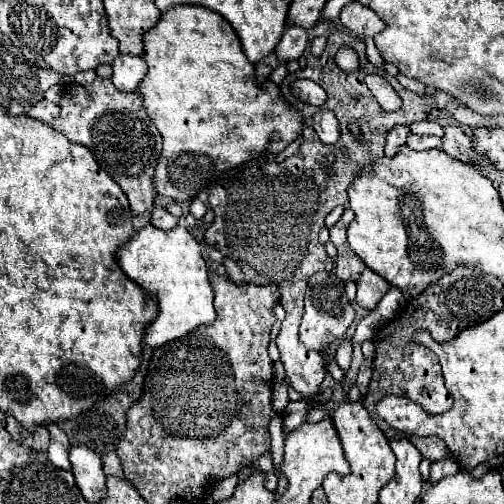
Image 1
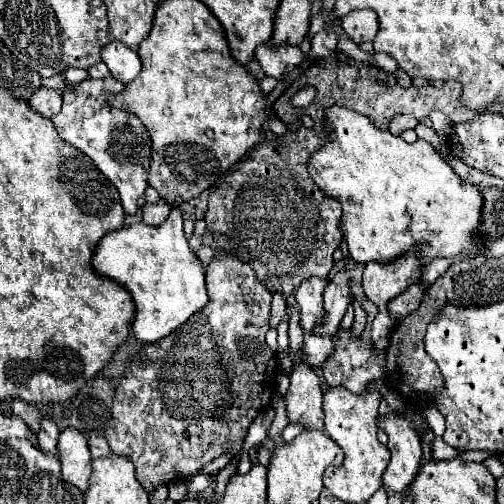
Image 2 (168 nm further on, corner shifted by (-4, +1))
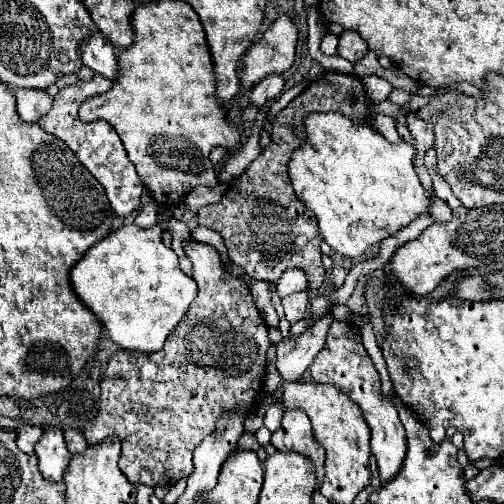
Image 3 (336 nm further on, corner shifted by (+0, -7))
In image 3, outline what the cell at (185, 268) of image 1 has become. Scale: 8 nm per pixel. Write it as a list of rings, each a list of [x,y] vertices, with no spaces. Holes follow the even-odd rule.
[[[125,224],[89,248],[89,252],[85,252],[85,256],[69,272],[77,298],[81,298],[81,302],[97,316],[107,336],[125,350],[157,352],[163,348],[169,332],[181,322],[191,302],[197,298],[197,284],[191,276],[181,272],[177,254],[161,242],[161,232],[161,226],[139,228],[135,224]]]

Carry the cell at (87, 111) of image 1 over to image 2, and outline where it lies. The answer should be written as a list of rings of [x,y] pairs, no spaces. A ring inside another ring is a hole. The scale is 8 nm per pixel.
[[[111,76],[103,80],[87,78],[79,84],[67,84],[63,92],[63,108],[57,116],[53,116],[53,124],[63,142],[75,146],[95,160],[97,168],[119,190],[125,214],[135,214],[139,208],[137,200],[149,186],[147,174],[151,168],[151,144],[149,132],[145,132],[145,124],[141,124],[137,116],[109,106],[109,96],[123,92],[123,88],[125,84]]]

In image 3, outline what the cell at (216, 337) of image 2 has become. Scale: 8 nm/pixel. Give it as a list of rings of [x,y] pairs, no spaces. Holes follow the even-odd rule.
[[[197,240],[185,242],[185,254],[193,264],[193,280],[199,286],[199,296],[177,324],[177,328],[167,336],[165,346],[159,352],[143,354],[131,350],[119,350],[109,358],[107,370],[101,380],[101,398],[99,412],[95,420],[85,426],[87,444],[99,444],[105,436],[121,436],[121,458],[119,468],[133,484],[155,486],[173,486],[177,480],[191,474],[191,454],[215,430],[215,420],[223,410],[229,408],[247,408],[255,406],[257,392],[265,382],[265,352],[271,346],[267,336],[267,324],[261,318],[249,288],[243,280],[231,276],[217,254],[209,244]]]

